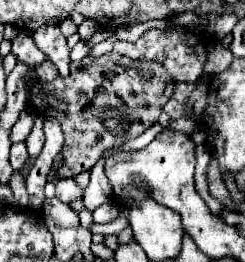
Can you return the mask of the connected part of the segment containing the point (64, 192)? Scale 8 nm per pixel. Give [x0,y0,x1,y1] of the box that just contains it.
[57,178,83,204]

